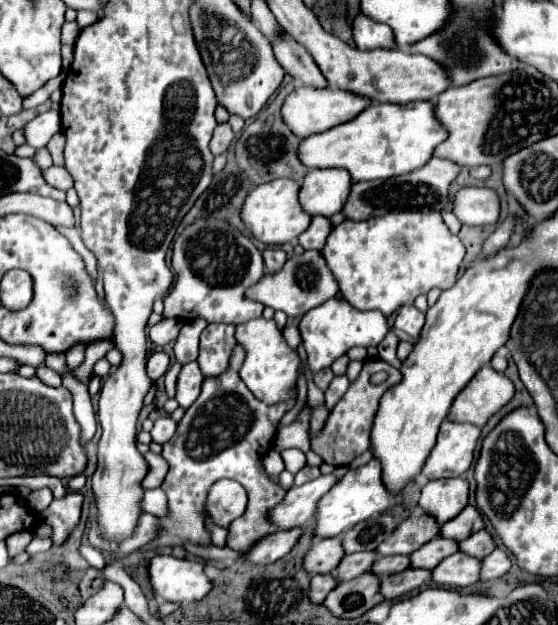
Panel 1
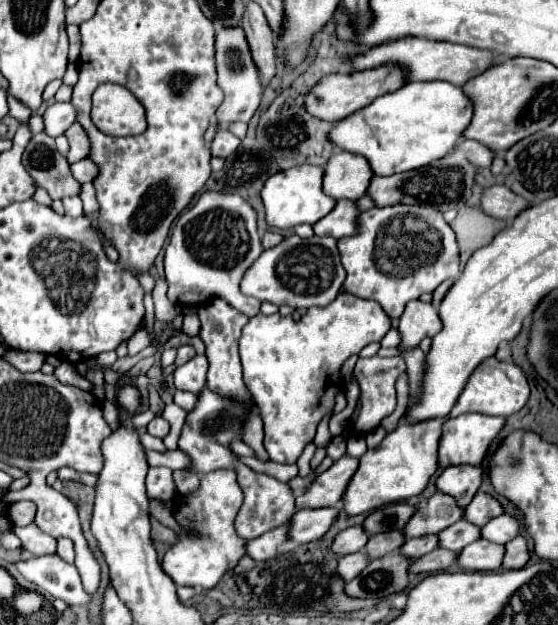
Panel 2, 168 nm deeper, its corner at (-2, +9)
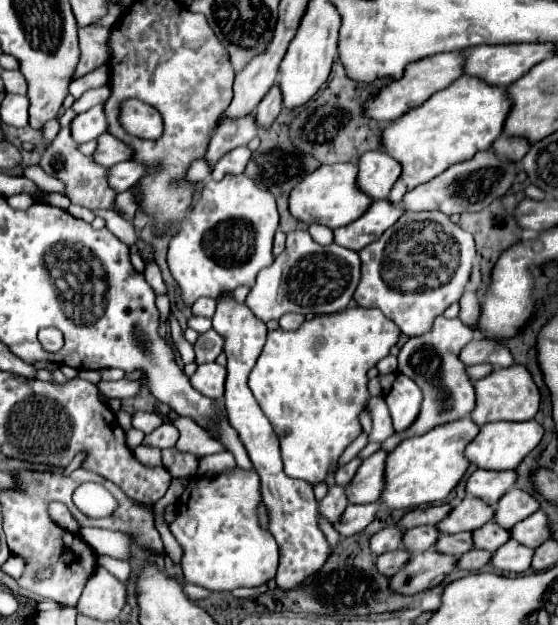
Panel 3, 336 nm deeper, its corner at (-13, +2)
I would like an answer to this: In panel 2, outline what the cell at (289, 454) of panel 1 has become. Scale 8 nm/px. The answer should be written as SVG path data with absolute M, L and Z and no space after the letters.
M341 292L331 304L323 308L309 308L299 320L291 316L263 316L257 314L243 328L239 340L239 355L243 370L243 380L255 400L255 406L265 424L265 448L269 458L279 464L295 464L305 446L315 438L317 424L323 416L331 414L335 396L345 390L341 380L341 366L353 354L359 354L367 344L381 342L381 338L391 328L389 316L375 300L363 300L349 292Z

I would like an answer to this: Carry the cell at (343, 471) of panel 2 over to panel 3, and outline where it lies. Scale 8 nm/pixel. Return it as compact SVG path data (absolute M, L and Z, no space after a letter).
M376 451L374 455L362 461L352 481L344 487L350 503L362 505L378 501L378 495L384 485L384 459L386 451Z

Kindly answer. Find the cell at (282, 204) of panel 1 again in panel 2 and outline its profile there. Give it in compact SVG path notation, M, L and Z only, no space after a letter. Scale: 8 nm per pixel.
M301 164L271 176L261 192L267 222L275 228L295 228L297 224L315 224L317 220L327 216L335 208L337 200L323 192L323 172L325 170L321 166Z

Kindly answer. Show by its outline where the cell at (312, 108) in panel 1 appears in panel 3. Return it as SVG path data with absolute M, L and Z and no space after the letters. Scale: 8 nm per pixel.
M460 51L438 53L438 55L424 57L420 61L414 61L410 65L406 65L406 71L400 79L388 81L388 85L382 87L382 91L378 93L378 99L374 99L374 103L370 103L370 119L380 119L380 123L394 121L394 119L402 117L408 109L418 107L418 103L424 103L432 93L444 89L448 83L452 83L460 75L462 75Z

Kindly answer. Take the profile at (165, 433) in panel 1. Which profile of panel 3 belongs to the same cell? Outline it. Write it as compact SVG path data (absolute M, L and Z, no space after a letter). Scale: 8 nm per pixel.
M162 423L158 429L154 429L150 435L144 437L144 445L166 449L174 447L178 441L178 429L172 423Z

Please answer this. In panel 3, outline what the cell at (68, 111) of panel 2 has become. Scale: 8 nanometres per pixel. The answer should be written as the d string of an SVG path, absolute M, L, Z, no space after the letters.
M96 105L90 111L76 115L72 119L70 131L72 131L72 139L76 143L94 141L98 135L102 135L106 131L106 117L104 117L102 105Z

